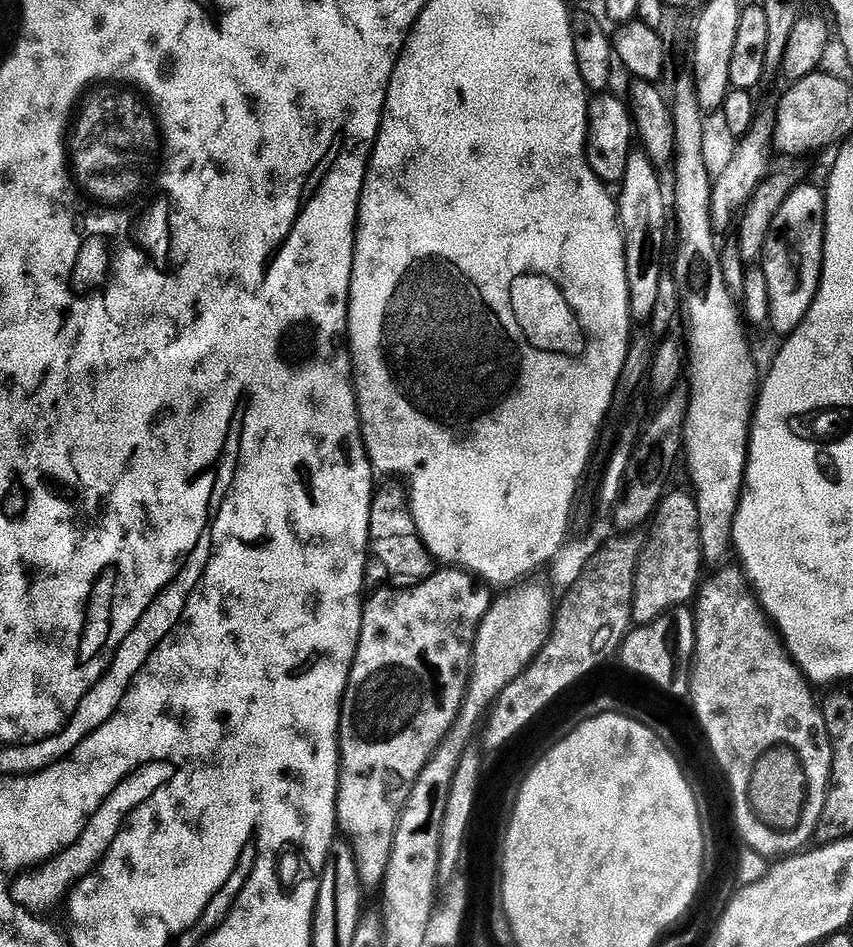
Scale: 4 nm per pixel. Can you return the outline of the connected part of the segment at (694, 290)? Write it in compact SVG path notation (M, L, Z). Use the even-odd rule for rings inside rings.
M686 70L677 76L674 92L672 96L670 94L676 142L676 158L672 166L676 176L672 212L682 236L672 269L680 288L680 310L686 318L688 380L690 376L683 451L684 462L686 460L696 488L698 543L704 564L723 567L733 547L733 522L744 489L760 373L752 358L737 299L725 282L722 256L718 254L714 238L716 229L712 225L710 210L714 180L706 170L702 154L705 115L697 95L695 75Z

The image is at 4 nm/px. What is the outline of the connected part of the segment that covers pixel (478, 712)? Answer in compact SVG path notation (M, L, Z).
M525 583L493 599L492 606L479 624L475 645L472 647L472 670L464 696L467 707L460 708L458 718L449 734L469 736L473 741L487 711L505 689L505 681L512 682L519 670L537 656L539 644L549 635L554 620L554 604L549 590L540 585Z

